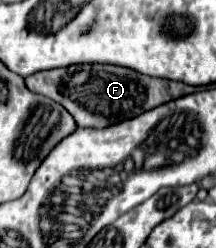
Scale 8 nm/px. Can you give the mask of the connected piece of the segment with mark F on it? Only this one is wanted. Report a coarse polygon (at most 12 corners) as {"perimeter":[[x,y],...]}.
{"perimeter":[[110,63],[38,71],[30,91],[106,127],[200,89]]}

